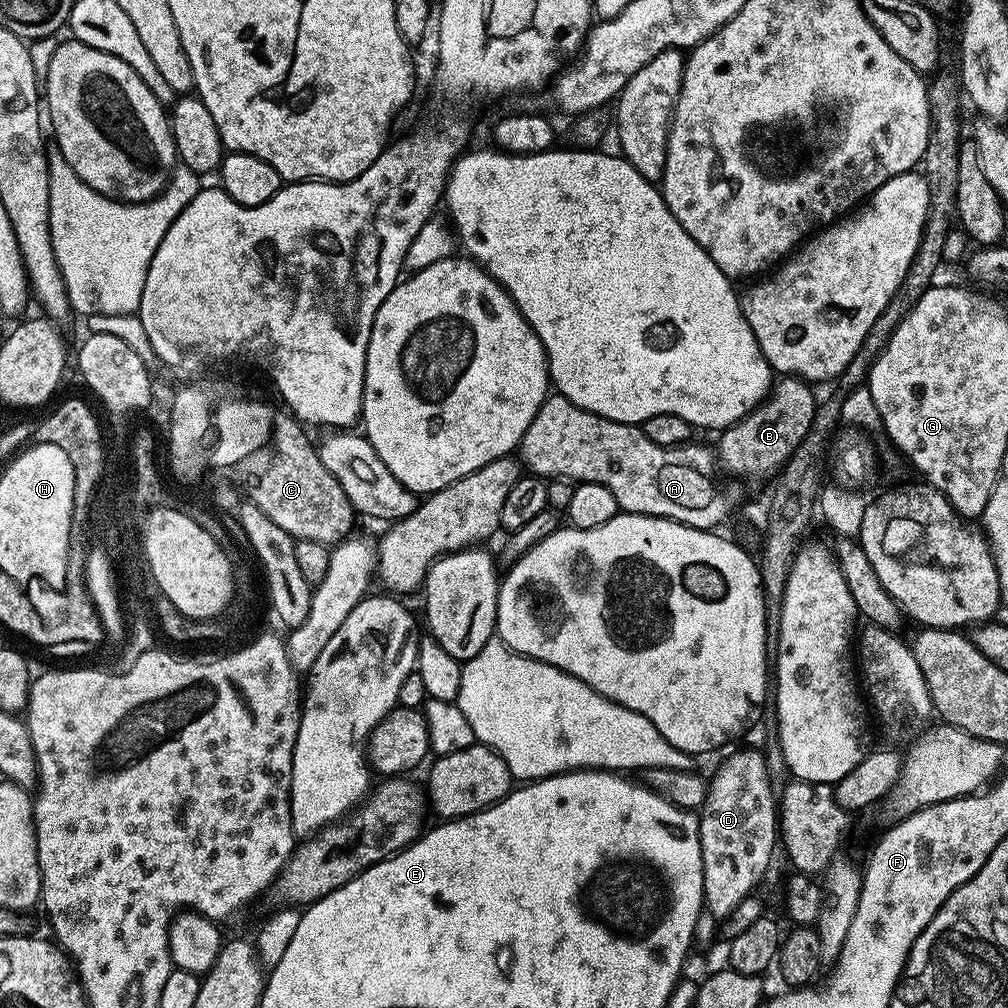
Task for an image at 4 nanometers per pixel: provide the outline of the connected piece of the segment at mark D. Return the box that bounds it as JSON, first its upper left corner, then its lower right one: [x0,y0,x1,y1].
[698,748,778,918]

